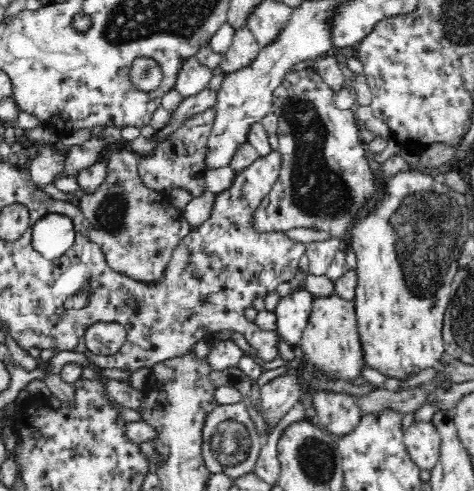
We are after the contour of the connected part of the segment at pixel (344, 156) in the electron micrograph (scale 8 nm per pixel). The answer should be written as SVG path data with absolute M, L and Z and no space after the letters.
M308 67L286 73L284 80L274 90L273 113L278 117L276 134L282 166L276 184L251 214L249 232L274 234L301 226L329 232L331 237L336 237L345 244L347 230L355 221L355 216L380 185L380 180L373 174L368 163L368 150L359 134L355 110L340 110L334 103L334 91L316 74L313 67Z

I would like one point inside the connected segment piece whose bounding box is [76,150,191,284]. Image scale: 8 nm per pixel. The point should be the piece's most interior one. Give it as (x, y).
(137, 229)

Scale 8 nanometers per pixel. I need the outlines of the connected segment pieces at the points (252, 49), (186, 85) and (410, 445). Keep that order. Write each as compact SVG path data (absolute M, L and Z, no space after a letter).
M247 25L236 27L230 46L221 54L219 66L224 73L240 70L254 60L260 47Z
M197 55L182 59L175 78L175 89L183 98L198 94L212 80L211 68L202 64Z
M413 421L406 428L403 439L410 457L422 471L431 471L436 466L440 456L442 439L440 439L440 431L436 430L432 421Z

